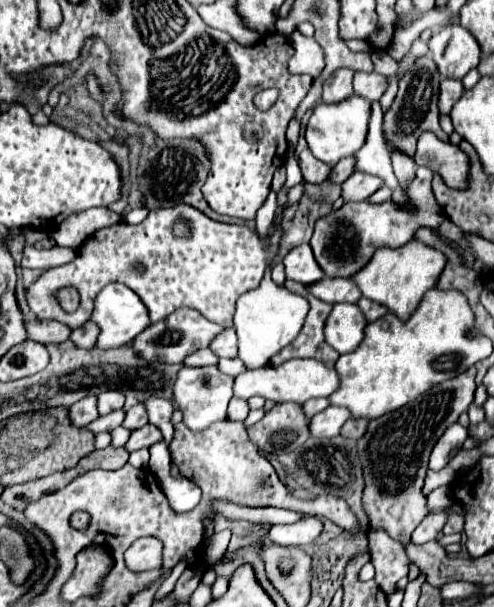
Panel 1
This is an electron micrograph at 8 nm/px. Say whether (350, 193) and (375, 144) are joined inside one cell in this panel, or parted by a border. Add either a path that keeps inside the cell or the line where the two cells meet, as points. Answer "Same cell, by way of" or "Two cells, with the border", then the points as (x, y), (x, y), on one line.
Two cells, with the border (355, 171), (362, 171), (363, 173), (368, 173), (377, 176), (378, 178), (381, 178), (384, 181), (384, 185)

